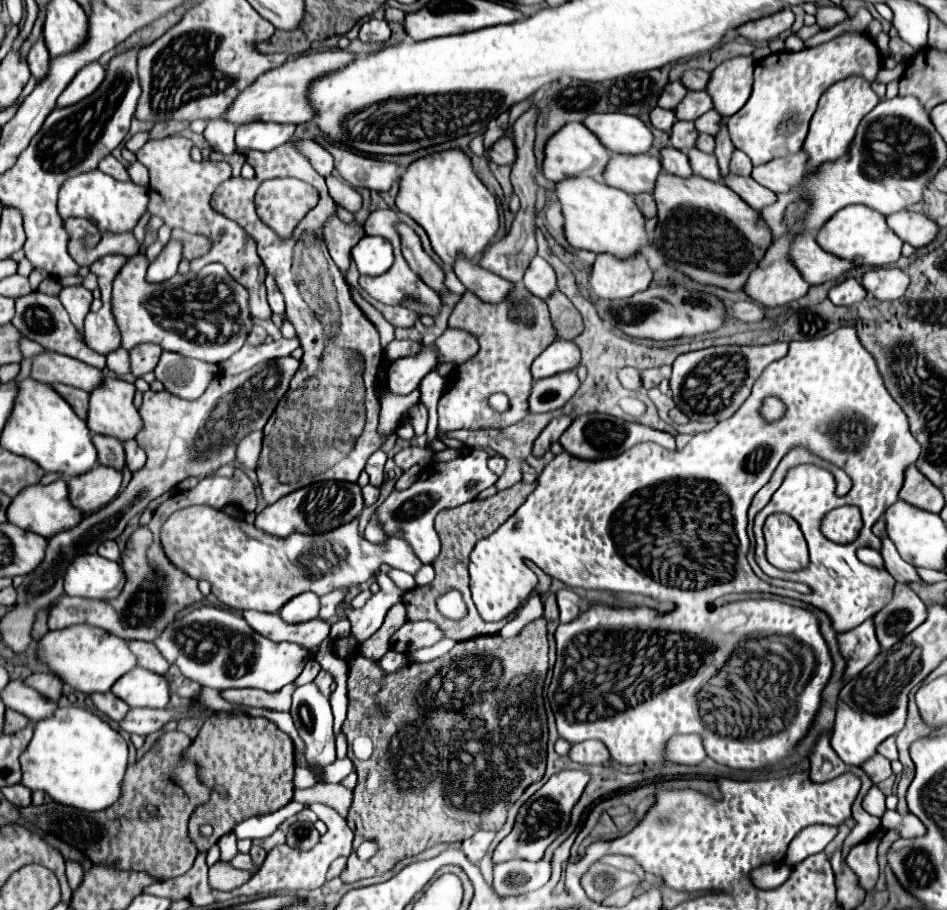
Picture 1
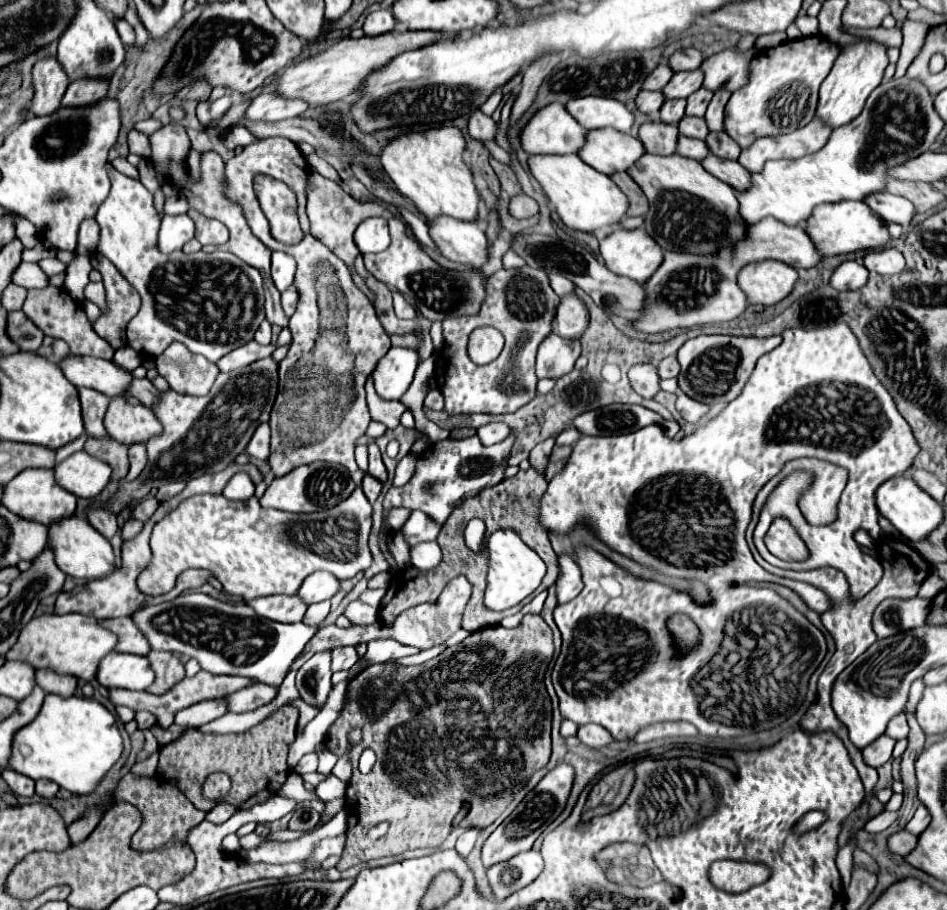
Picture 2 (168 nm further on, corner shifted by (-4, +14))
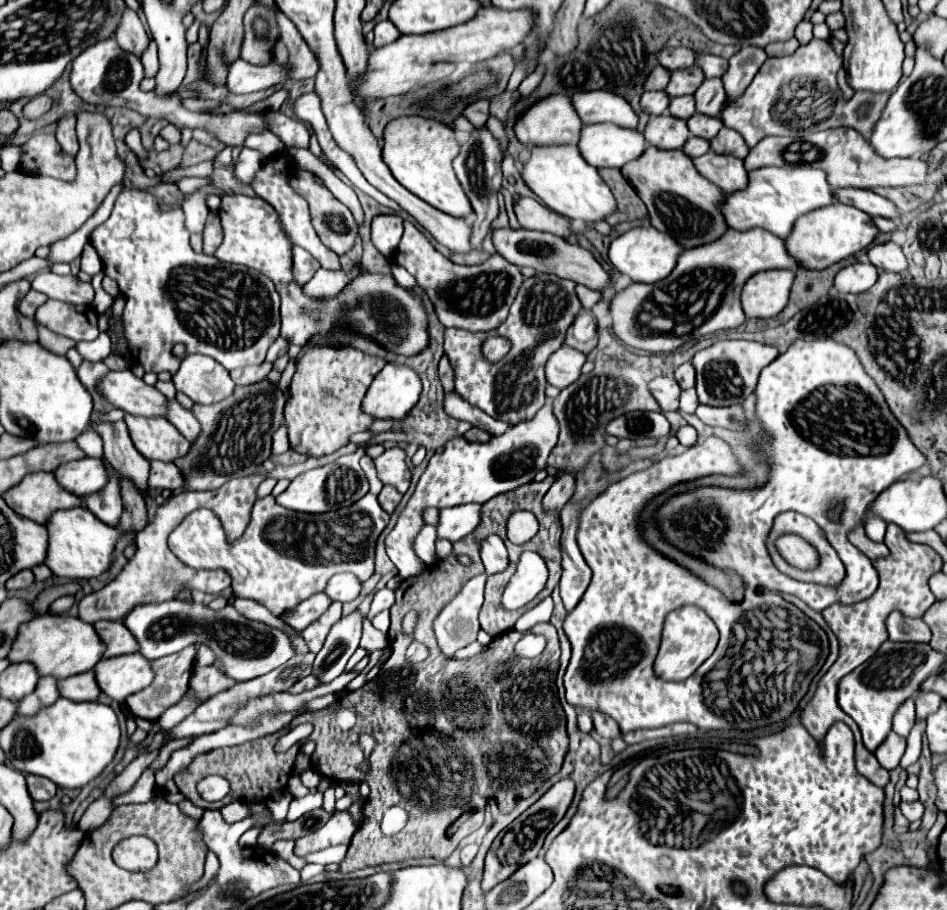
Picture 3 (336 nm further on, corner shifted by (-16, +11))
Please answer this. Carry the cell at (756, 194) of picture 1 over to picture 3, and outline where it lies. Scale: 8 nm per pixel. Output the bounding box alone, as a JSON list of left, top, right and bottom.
[692,150,748,194]

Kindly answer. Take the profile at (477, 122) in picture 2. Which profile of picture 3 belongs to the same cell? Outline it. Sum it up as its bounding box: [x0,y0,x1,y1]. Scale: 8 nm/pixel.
[462,100,490,126]

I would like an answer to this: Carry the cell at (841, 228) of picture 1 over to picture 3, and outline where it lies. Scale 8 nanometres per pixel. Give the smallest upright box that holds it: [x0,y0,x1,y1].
[784,204,878,270]

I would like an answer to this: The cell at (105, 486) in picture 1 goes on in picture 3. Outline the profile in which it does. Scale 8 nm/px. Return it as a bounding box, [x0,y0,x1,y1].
[54,458,108,496]

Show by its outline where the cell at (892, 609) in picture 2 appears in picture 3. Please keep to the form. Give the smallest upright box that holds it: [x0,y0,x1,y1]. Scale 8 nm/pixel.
[886,612,930,642]

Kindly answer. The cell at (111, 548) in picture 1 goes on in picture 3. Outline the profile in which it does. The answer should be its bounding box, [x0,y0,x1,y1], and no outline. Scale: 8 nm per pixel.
[84,458,122,526]

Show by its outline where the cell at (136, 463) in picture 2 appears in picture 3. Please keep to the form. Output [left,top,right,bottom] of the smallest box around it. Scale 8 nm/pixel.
[150,460,184,490]

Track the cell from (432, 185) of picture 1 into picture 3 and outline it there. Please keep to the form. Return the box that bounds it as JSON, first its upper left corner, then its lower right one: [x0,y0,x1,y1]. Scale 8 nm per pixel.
[384,116,472,218]

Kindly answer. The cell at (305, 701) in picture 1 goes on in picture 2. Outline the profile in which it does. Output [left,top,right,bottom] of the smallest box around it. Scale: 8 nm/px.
[296,651,332,709]

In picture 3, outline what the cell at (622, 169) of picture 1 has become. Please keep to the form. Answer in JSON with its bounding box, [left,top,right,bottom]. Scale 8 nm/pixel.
[578,124,646,168]

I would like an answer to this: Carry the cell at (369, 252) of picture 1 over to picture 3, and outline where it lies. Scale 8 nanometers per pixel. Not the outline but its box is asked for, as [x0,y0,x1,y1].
[372,214,402,256]

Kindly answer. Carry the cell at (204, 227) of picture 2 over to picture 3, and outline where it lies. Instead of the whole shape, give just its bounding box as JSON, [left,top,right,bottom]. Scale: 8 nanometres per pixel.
[204,212,222,254]

